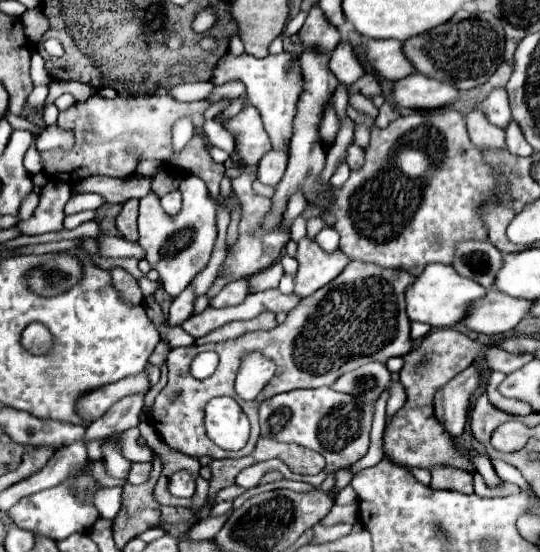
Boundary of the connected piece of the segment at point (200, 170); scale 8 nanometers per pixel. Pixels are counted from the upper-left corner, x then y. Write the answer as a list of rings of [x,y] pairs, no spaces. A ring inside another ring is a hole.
[[[168,94],[144,96],[144,98],[124,98],[116,96],[114,100],[92,96],[86,102],[76,102],[72,108],[60,112],[58,126],[72,130],[76,144],[72,150],[50,150],[40,154],[44,160],[46,176],[52,180],[62,180],[74,184],[86,176],[101,175],[125,178],[135,173],[140,158],[158,160],[170,164],[178,172],[190,172],[202,178],[212,196],[220,196],[220,180],[224,178],[224,164],[216,164],[202,140],[204,112],[210,106],[208,100],[202,102],[178,102]],[[188,116],[194,124],[194,136],[184,146],[182,152],[172,150],[172,126],[178,118]]]

